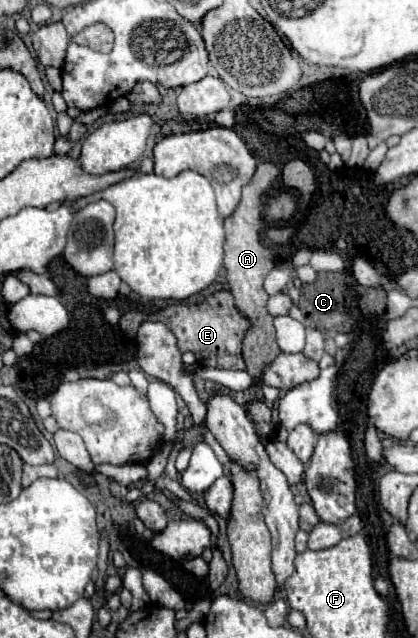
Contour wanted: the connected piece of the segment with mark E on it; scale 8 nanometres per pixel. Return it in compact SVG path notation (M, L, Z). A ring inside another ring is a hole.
M220 290L198 304L172 304L152 316L154 320L164 322L178 338L182 352L194 352L200 366L224 368L224 370L242 370L242 338L248 328L248 320L236 310L234 298L228 290Z

